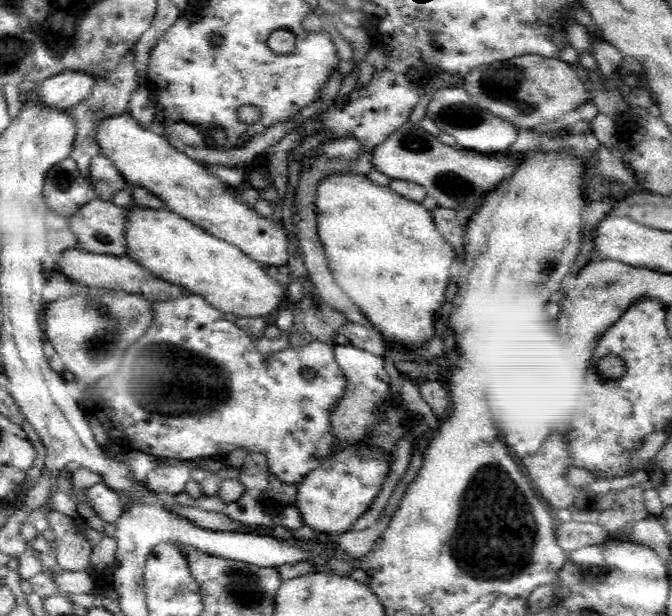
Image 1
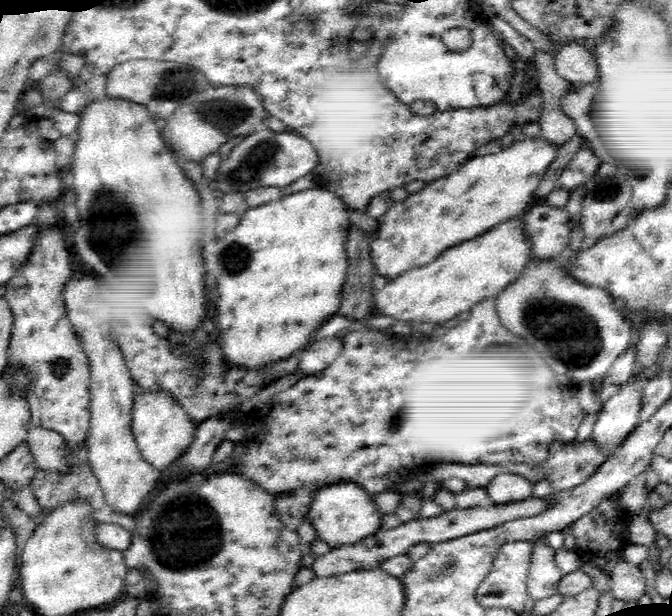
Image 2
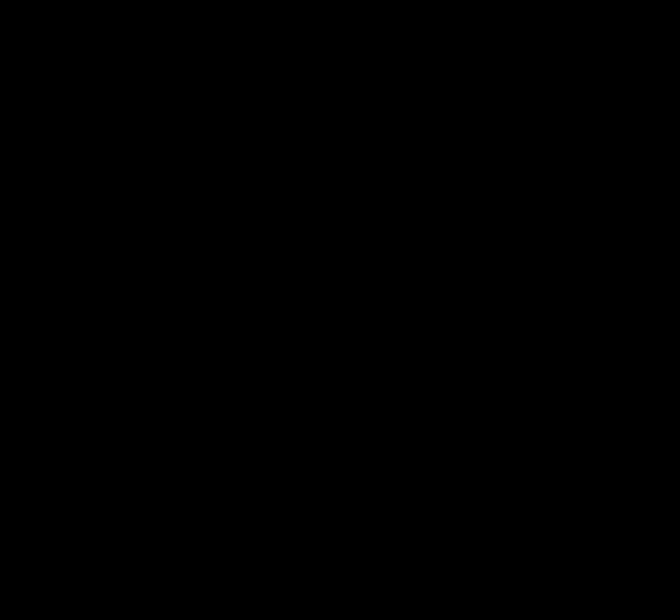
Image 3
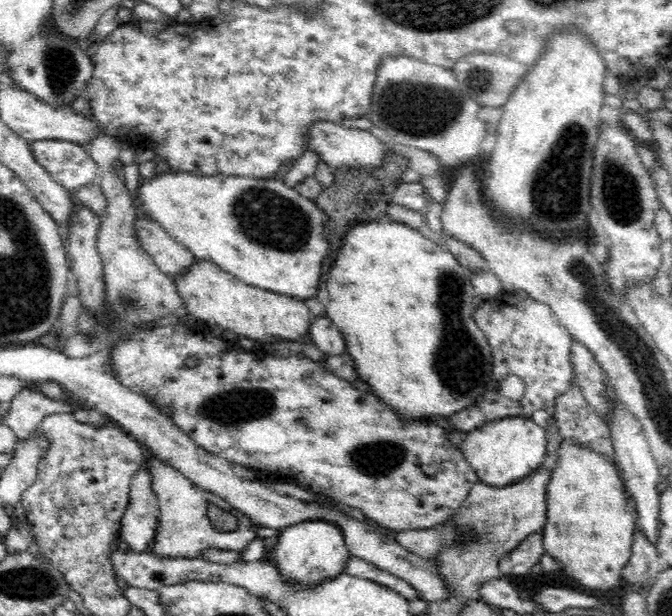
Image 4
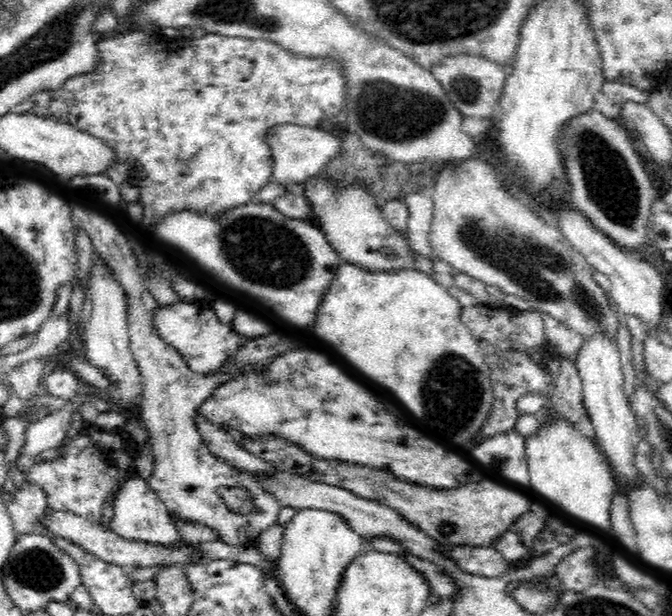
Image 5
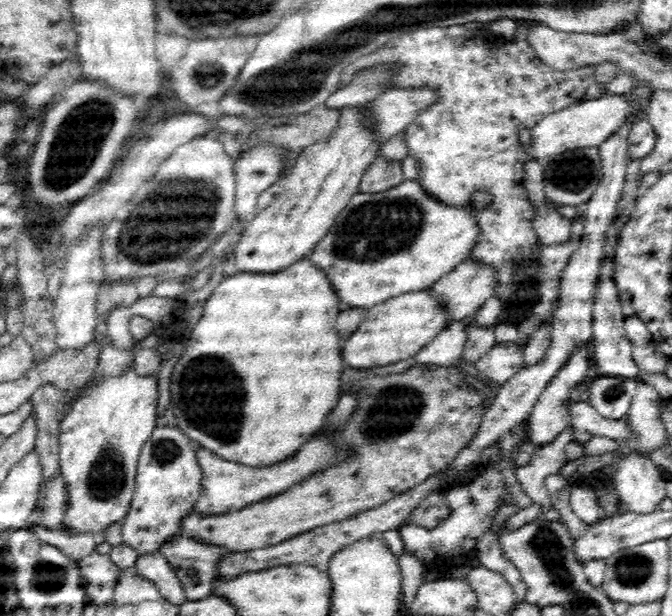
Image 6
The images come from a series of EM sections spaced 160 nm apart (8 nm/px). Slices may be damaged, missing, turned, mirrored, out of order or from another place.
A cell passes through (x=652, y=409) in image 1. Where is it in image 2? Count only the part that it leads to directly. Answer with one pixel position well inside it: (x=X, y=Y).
(x=41, y=336)

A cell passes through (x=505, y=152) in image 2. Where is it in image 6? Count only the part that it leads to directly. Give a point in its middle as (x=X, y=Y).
(x=384, y=245)

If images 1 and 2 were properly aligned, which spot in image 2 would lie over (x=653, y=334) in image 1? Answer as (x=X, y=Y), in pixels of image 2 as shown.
(x=18, y=334)

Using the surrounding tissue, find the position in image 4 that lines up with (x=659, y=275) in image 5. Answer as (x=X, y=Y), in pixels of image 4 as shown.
(x=662, y=270)

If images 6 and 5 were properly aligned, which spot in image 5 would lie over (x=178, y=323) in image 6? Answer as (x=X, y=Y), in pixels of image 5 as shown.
(x=487, y=335)

